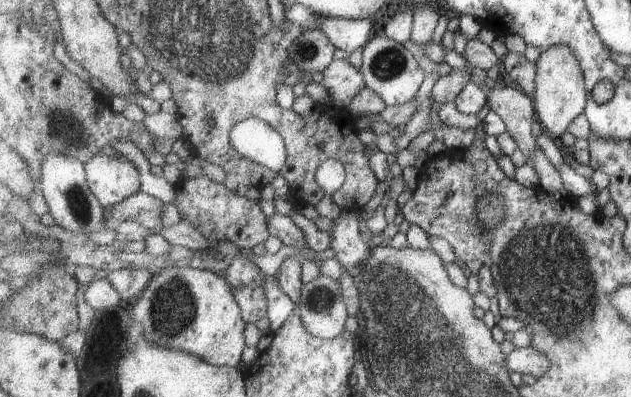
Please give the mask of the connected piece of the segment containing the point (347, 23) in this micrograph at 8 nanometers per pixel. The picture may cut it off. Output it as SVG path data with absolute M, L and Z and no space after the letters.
M319 16L321 30L339 50L349 53L362 49L370 42L371 29L375 19L373 16L363 19L334 18Z

